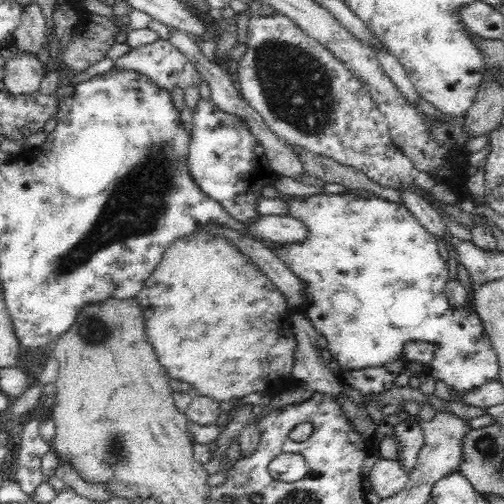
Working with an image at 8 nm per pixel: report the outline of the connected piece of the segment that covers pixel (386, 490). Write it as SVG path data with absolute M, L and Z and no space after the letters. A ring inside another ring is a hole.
M380 458L369 472L369 491L374 490L385 499L400 492L409 481L409 476L398 461Z

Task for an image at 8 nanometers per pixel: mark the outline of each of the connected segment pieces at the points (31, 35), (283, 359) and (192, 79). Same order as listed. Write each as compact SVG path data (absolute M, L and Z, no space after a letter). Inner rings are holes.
M36 1L23 8L20 15L19 28L14 32L15 48L36 55L42 47L47 47L46 21Z
M198 228L192 234L177 238L164 251L162 260L152 271L152 274L145 280L144 288L136 296L136 301L144 313L146 319L146 339L152 345L160 365L166 369L167 376L171 379L178 379L181 382L190 384L193 387L192 395L202 395L216 403L227 401L238 401L244 396L252 393L265 393L268 397L279 395L284 390L299 387L292 375L294 368L294 350L296 350L296 337L290 326L291 308L276 285L260 271L260 267L246 255L234 243L230 243L226 237L212 235L206 229Z
M156 40L144 44L115 60L112 69L134 71L148 76L170 93L177 86L182 90L189 85L198 85L204 81L199 76L195 65L188 57L176 49L169 41Z

